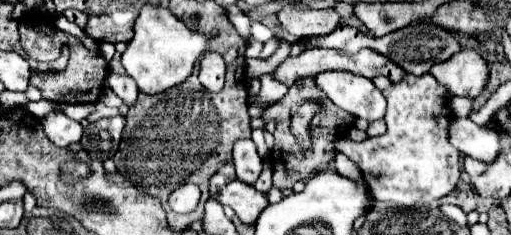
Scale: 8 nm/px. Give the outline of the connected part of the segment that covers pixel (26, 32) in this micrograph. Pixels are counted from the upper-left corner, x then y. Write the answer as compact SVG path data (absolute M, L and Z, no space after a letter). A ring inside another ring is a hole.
M25 19L19 25L19 37L21 37L21 45L27 53L27 57L35 59L35 61L45 61L51 63L59 57L61 47L69 45L69 37L67 33L53 33L53 35L43 35L43 31L37 27L37 23Z

